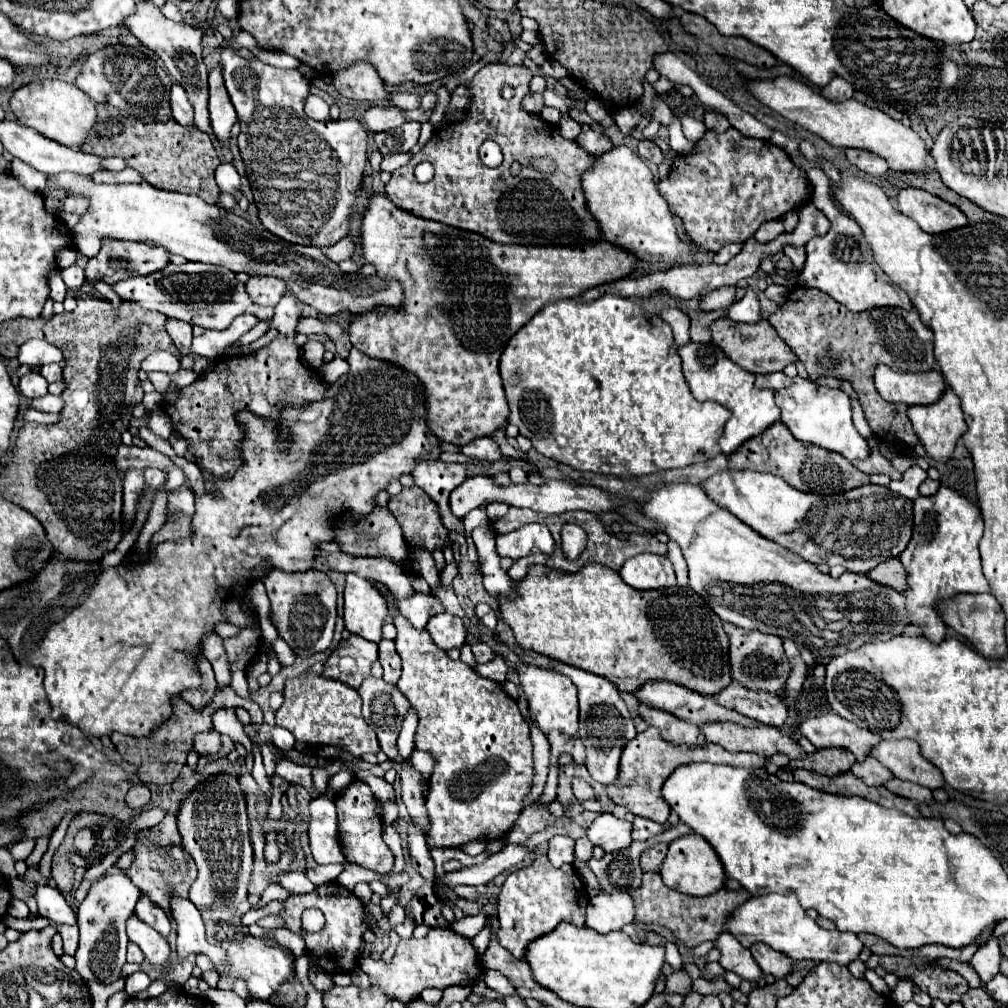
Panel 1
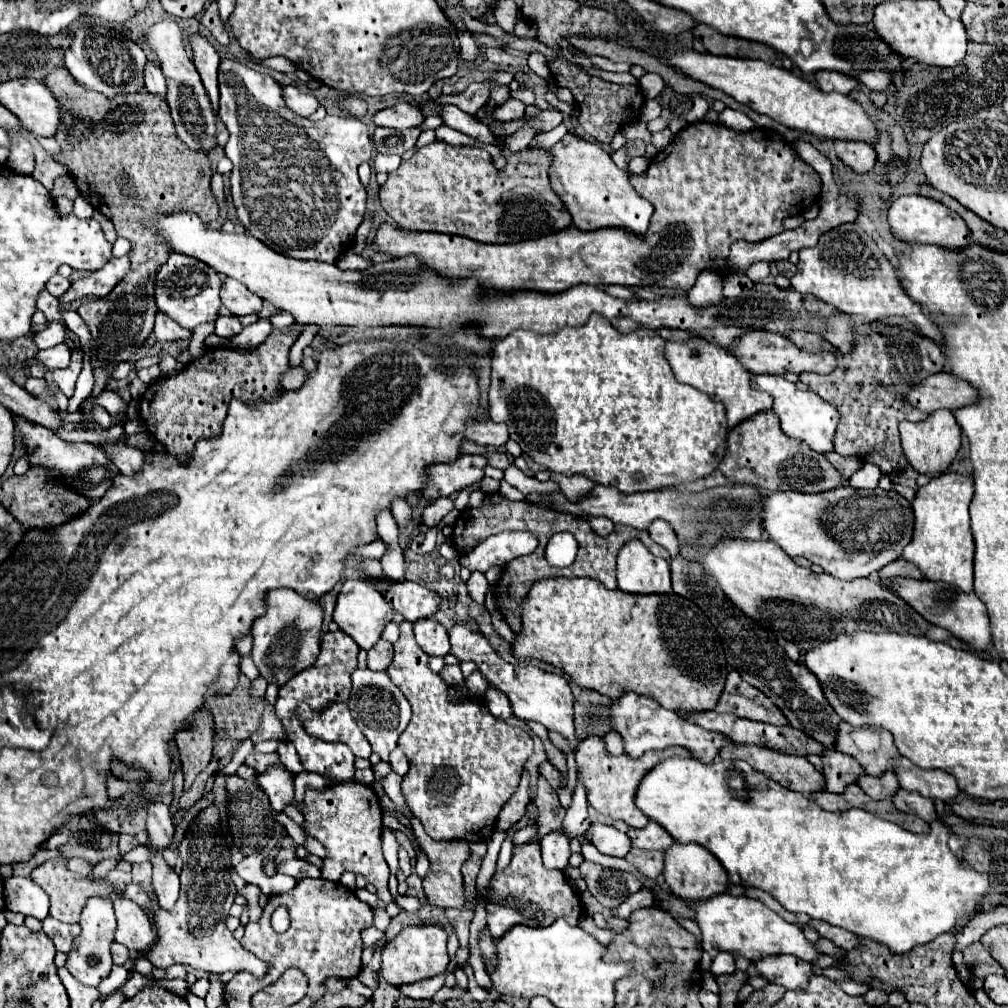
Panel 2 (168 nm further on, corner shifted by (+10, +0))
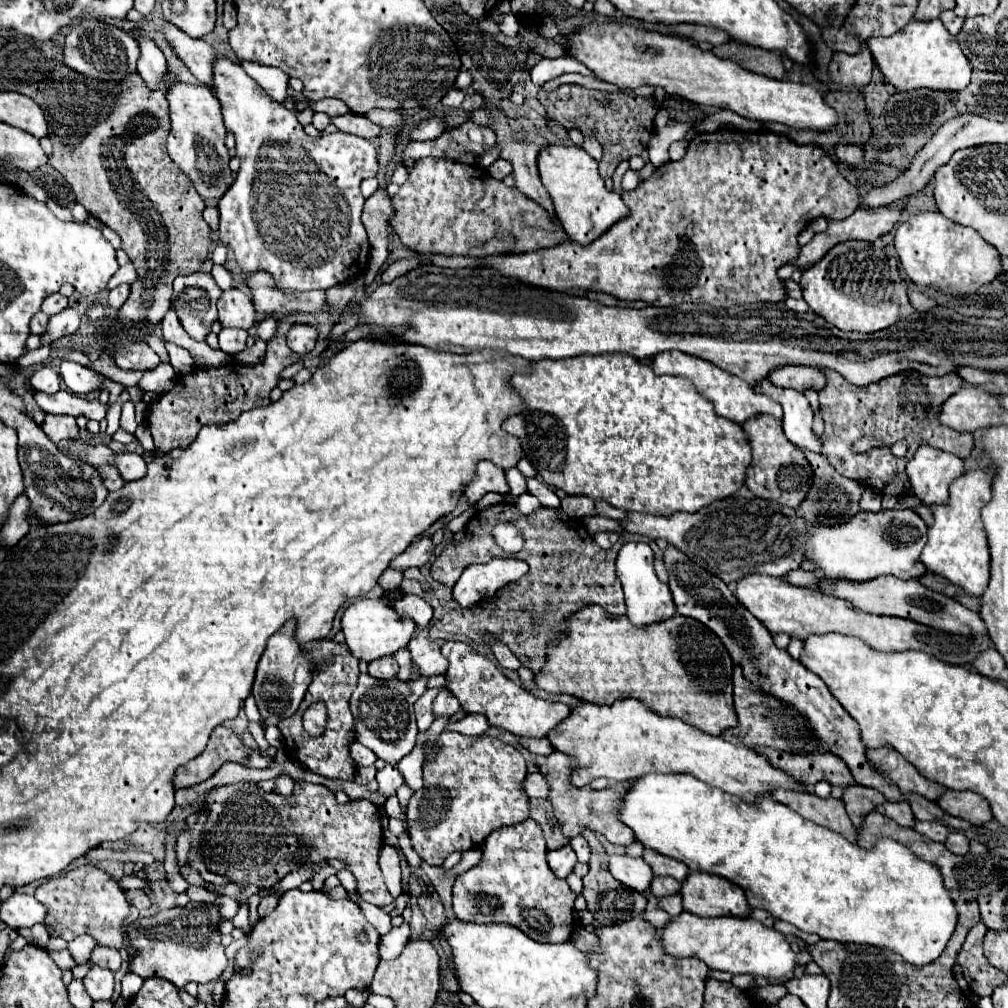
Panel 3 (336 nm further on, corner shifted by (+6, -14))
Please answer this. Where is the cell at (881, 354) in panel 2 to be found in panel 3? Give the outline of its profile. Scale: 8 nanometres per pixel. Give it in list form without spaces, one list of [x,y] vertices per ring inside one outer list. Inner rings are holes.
[[[821,368],[821,372],[827,376],[827,386],[819,390],[821,414],[825,420],[823,454],[827,456],[829,464],[845,478],[857,480],[859,484],[879,494],[903,496],[911,490],[909,478],[905,474],[905,464],[911,460],[919,444],[927,442],[935,448],[955,452],[961,458],[969,456],[973,448],[973,436],[961,434],[959,440],[959,432],[945,426],[943,438],[943,426],[937,420],[939,404],[943,404],[943,400],[947,400],[951,394],[955,394],[963,384],[963,380],[955,372],[945,376],[927,376],[917,370],[905,370],[887,376],[881,382],[871,382],[867,386],[855,386],[835,370]],[[861,438],[879,438],[883,446],[873,448],[869,452],[855,452],[853,444]],[[901,440],[907,442],[907,454],[903,458],[897,458],[893,456],[891,446]]]

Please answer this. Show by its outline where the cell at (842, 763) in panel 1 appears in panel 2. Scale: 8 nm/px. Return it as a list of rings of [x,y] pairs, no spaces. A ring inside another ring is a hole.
[[[827,750],[823,754],[823,776],[827,782],[827,792],[843,792],[843,788],[847,784],[855,784],[859,776],[863,776],[863,766],[841,752],[835,750]]]

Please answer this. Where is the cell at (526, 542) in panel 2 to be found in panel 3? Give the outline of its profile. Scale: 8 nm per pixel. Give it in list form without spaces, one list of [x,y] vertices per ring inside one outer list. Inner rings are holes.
[[[491,558],[487,564],[467,566],[457,584],[453,586],[453,598],[463,606],[471,606],[473,602],[481,602],[495,594],[495,590],[505,584],[519,580],[527,574],[529,566],[517,558]]]

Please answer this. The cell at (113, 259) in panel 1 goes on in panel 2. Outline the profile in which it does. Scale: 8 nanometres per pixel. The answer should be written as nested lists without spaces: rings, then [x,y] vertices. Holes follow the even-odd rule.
[[[129,256],[111,258],[99,272],[91,272],[89,276],[73,282],[71,288],[59,298],[59,302],[69,304],[84,296],[105,298],[117,286],[117,282],[127,274],[127,270],[129,270]]]

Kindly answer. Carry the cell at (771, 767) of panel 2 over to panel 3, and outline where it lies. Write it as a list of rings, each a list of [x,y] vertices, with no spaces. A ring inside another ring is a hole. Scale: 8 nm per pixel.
[[[773,790],[769,798],[789,806],[797,814],[801,814],[807,820],[813,820],[819,826],[825,826],[833,832],[843,834],[849,842],[855,842],[855,826],[847,818],[845,806],[837,798],[819,798],[813,792],[805,790]]]

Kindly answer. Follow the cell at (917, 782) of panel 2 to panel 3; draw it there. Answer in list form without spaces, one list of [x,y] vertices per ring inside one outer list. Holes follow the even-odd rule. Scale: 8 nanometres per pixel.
[[[945,790],[939,798],[937,798],[937,806],[957,818],[969,820],[975,826],[985,824],[987,820],[991,820],[991,810],[985,798],[981,798],[975,792],[969,790]]]

